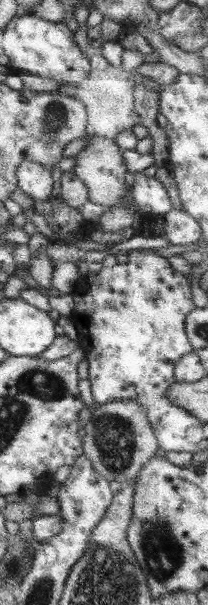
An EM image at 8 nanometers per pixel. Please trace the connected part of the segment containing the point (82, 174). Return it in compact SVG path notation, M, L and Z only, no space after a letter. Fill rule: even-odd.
M93 135L90 138L87 146L76 155L73 170L88 186L91 202L109 208L120 205L132 193L131 190L128 190L128 184L126 184L129 170L124 159L125 151L116 142L104 137L104 135Z

